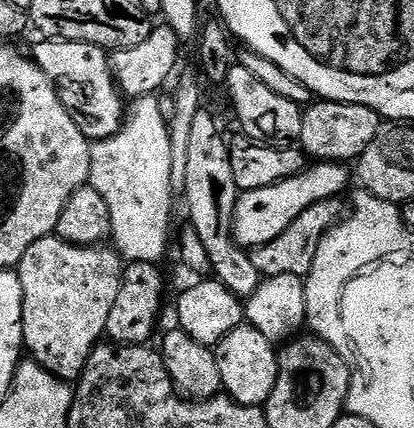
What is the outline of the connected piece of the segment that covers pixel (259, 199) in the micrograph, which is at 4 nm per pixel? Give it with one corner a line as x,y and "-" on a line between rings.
313,161
305,165
299,174
270,188
243,191
236,199
232,239
245,248
270,244
270,240
282,236
282,232
286,232
286,228
290,228
290,224
310,208
310,204
318,204
327,198
340,198
348,186
348,170
349,167
342,162

